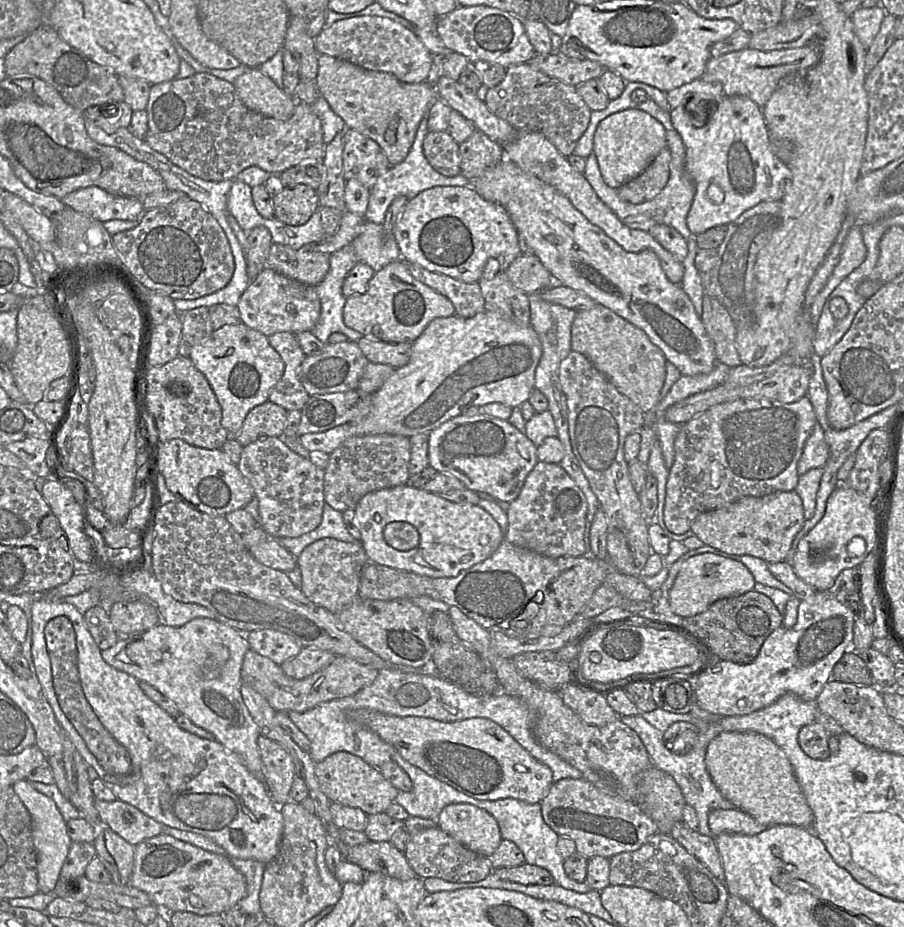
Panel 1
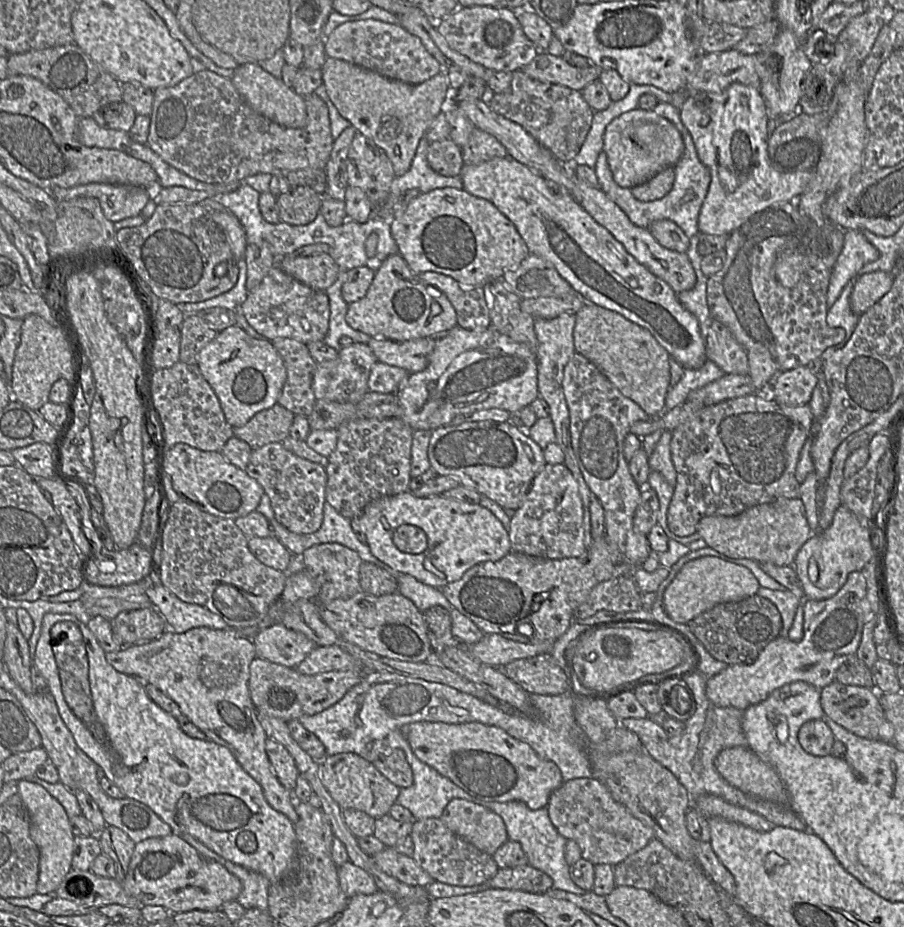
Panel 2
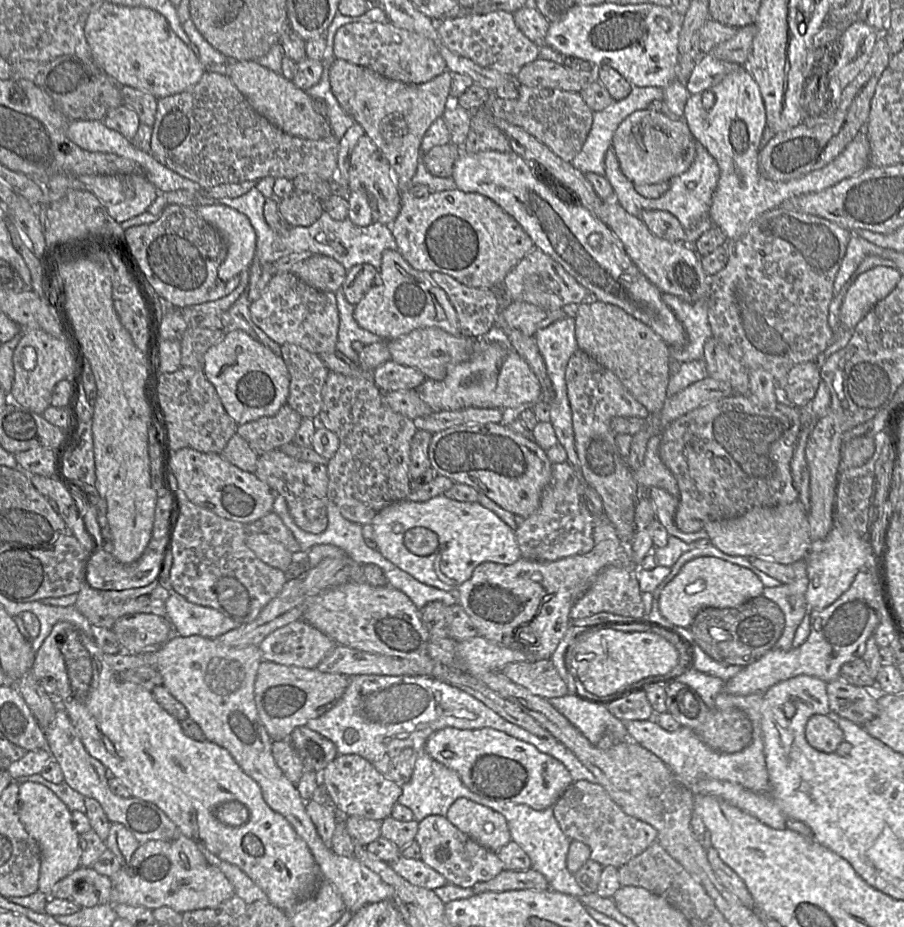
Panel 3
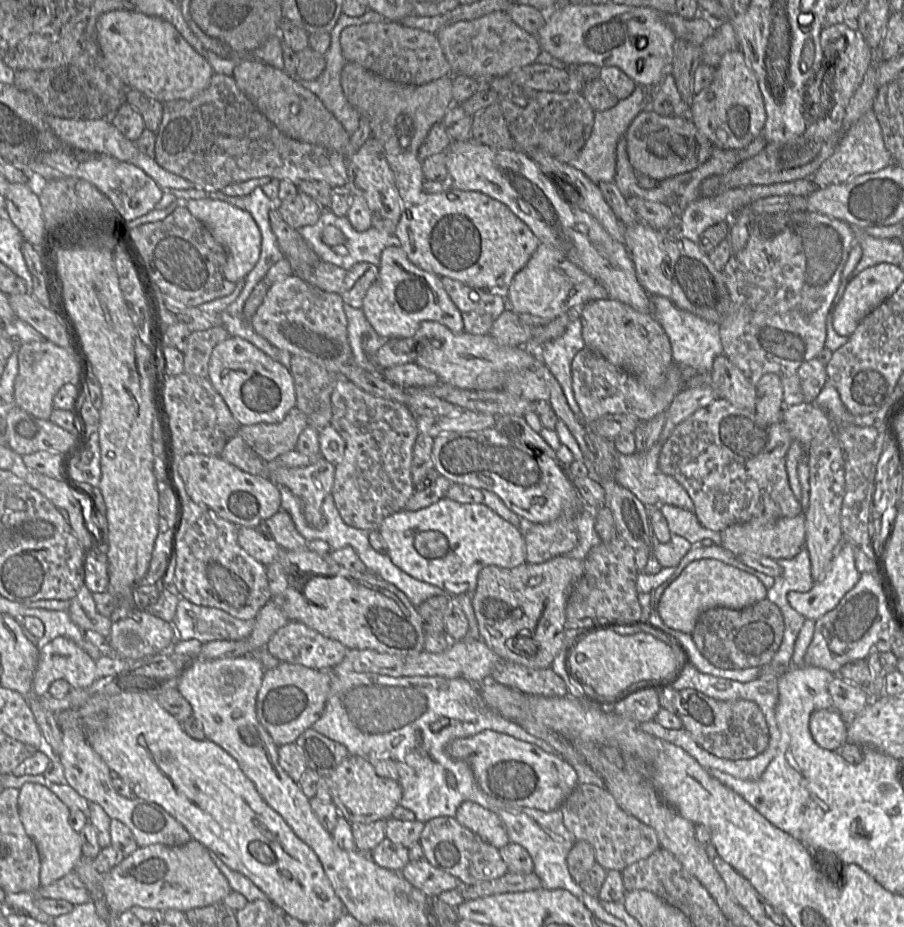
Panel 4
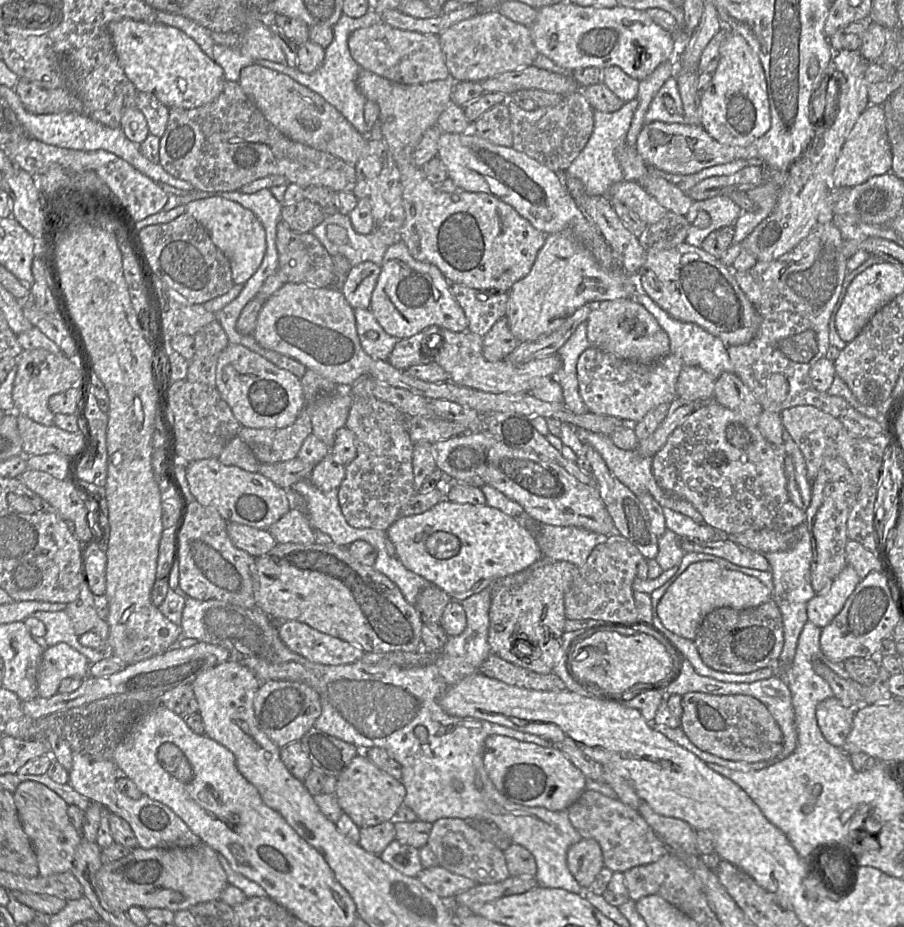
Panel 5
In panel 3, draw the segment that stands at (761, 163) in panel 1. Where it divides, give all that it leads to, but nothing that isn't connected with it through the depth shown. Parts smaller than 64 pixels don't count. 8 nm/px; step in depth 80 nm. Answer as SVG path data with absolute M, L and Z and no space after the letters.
M744 66L736 67L711 88L690 94L682 119L719 166L719 180L712 195L708 217L714 226L726 234L728 240L737 239L757 216L780 207L786 199L825 190L861 173L870 165L869 141L865 130L862 130L835 159L820 169L785 182L773 181L761 175L758 155L767 126L766 110L759 85Z

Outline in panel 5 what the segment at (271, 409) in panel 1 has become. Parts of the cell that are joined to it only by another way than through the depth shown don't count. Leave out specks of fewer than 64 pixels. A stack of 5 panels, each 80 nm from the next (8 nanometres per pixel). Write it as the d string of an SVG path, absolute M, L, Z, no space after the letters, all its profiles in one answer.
M306 406L296 420L285 428L243 427L237 436L251 449L260 463L275 464L298 457L300 447L312 433L312 424Z

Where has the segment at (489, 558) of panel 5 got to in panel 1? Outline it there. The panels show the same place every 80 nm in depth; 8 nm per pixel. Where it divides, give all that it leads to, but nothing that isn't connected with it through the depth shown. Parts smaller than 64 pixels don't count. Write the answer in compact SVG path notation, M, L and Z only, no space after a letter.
M409 485L381 489L363 496L354 508L353 523L361 533L359 542L370 562L432 578L459 575L490 557L505 539L499 524L480 506L454 503L439 494Z

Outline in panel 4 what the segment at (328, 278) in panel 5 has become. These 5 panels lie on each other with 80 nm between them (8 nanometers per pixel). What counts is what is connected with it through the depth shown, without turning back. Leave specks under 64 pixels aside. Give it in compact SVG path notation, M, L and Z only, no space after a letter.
M277 207L269 212L269 222L284 258L290 263L292 274L309 283L309 274L320 258L298 230L283 220Z

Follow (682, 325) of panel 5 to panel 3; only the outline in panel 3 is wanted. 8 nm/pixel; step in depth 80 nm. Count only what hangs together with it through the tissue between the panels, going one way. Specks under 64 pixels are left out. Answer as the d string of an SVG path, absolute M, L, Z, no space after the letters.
M662 294L665 304L683 325L687 342L683 347L670 348L671 358L681 363L704 358L704 345L712 335L708 321L707 299L689 303L672 294Z

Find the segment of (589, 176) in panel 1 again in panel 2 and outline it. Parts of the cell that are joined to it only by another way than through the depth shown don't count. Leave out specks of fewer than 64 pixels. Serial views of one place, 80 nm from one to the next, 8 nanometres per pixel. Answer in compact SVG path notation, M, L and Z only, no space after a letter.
M687 87L674 92L671 95L671 103L659 101L659 103L654 107L653 111L657 115L666 118L675 125L682 136L685 148L681 158L673 167L673 186L664 197L649 202L642 202L636 199L633 196L630 188L621 187L614 181L612 172L607 162L606 153L603 151L597 158L594 171L598 179L599 188L621 208L621 210L628 216L630 221L636 226L649 228L654 221L668 219L675 222L684 231L688 238L694 236L698 237L700 234L698 229L698 217L703 201L707 195L711 181L711 175L709 169L699 160L692 137L683 125L680 118L679 109L690 95Z

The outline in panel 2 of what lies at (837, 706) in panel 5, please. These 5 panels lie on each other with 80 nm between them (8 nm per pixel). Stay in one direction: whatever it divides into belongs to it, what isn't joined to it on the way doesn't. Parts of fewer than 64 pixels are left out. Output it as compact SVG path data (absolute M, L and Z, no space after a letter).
M816 719L809 720L801 726L798 740L807 753L823 757L831 754L835 737L822 719Z

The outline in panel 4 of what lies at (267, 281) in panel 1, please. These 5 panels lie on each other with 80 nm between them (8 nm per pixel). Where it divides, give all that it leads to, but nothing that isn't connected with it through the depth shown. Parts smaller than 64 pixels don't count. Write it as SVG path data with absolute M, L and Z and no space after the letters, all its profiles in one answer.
M291 274L269 285L250 322L257 334L277 348L308 358L337 374L343 365L354 363L343 305L340 294L320 290Z

